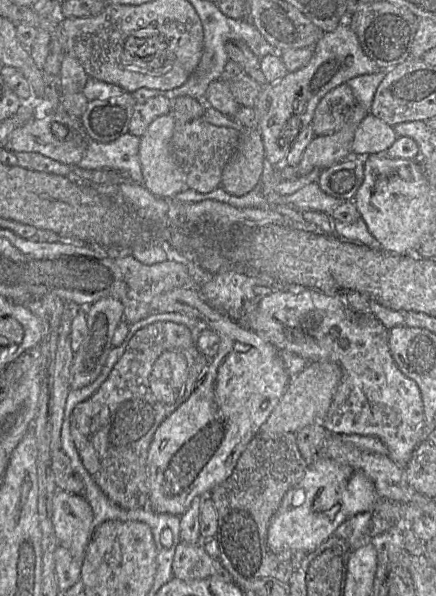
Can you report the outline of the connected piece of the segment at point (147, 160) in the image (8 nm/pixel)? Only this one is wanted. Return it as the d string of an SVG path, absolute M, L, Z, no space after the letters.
M170 114L154 119L146 132L140 138L139 161L143 175L142 184L154 196L171 199L176 194L188 189L186 176L176 162L171 150L171 138L175 126L175 119Z

